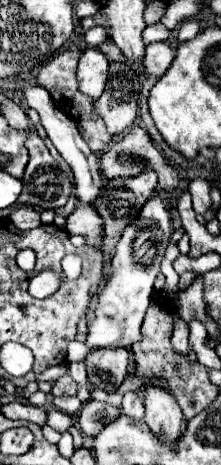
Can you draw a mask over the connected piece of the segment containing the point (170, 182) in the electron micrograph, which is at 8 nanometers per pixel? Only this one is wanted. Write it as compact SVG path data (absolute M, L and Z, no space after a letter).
M134 122L122 138L112 140L108 150L100 154L100 170L104 178L116 178L134 176L144 168L156 170L162 190L172 192L178 186L178 176L174 168L166 166L164 156L152 146L146 130Z

